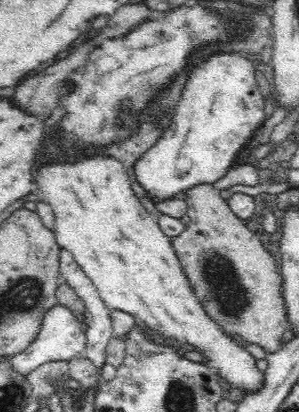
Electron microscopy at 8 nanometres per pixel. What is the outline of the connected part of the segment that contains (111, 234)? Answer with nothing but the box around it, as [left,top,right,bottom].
[35,156,265,392]

